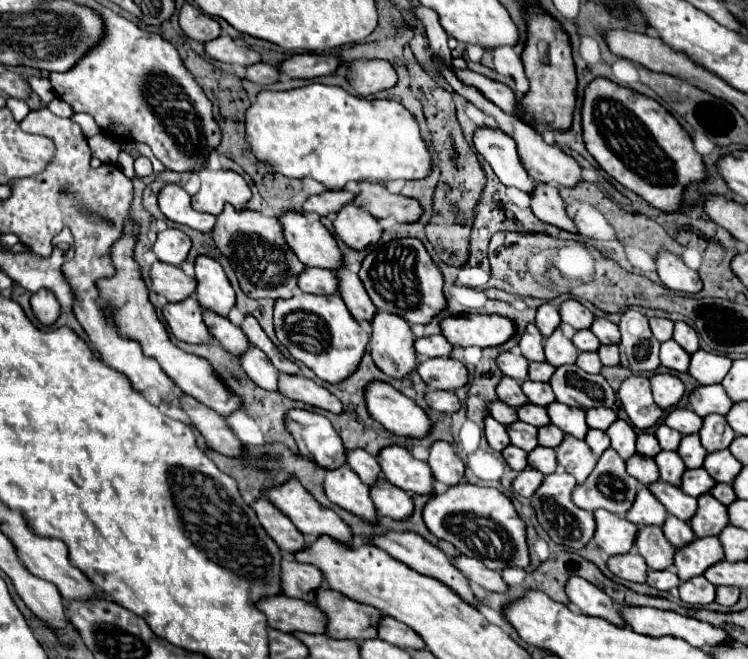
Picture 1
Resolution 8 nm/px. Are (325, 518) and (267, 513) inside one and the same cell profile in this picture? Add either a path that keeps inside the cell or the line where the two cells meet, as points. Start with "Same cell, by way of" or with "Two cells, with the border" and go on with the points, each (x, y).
Two cells, with the border (265, 498), (278, 507), (282, 513), (285, 513), (297, 527), (297, 530), (300, 530), (308, 537)

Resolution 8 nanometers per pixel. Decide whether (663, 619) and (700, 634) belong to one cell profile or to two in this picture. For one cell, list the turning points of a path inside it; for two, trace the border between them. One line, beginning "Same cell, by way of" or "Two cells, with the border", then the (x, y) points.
Same cell, by way of (683, 629)

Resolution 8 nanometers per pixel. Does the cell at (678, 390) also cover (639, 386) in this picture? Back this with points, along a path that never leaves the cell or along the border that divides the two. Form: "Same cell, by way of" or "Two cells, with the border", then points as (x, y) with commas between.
Two cells, with the border (649, 375), (654, 401), (658, 404), (658, 407), (661, 407), (666, 413)

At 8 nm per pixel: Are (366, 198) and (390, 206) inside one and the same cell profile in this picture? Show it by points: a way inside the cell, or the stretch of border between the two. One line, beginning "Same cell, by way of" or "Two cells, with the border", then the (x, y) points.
Same cell, by way of (378, 202)

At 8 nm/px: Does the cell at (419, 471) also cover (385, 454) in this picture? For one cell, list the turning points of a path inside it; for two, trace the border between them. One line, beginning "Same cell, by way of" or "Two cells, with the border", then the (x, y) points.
Same cell, by way of (402, 460)

